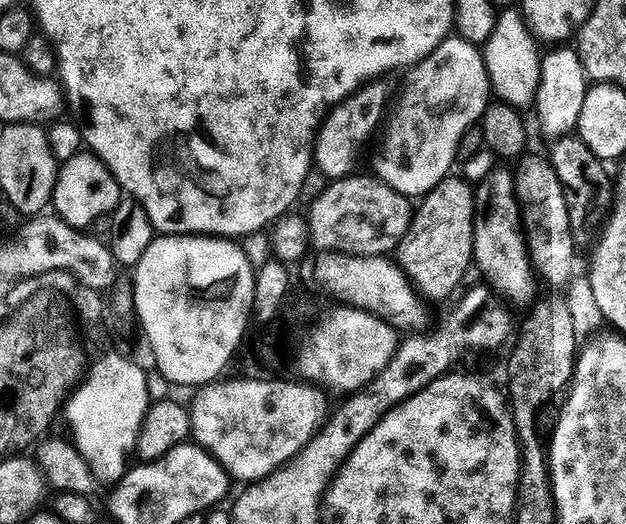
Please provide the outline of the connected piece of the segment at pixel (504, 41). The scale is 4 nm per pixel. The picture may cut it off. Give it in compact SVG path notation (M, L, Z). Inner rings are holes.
M519 11L499 13L496 30L488 43L483 45L488 77L492 80L493 93L511 108L531 109L539 94L542 48L530 29L528 21Z

